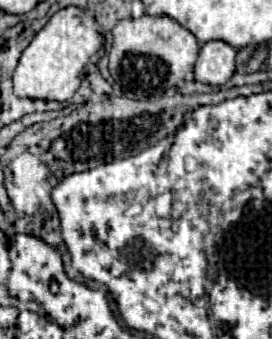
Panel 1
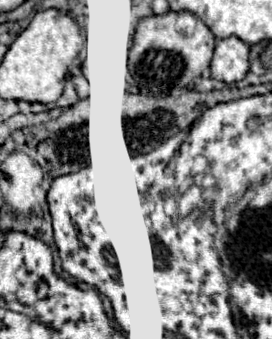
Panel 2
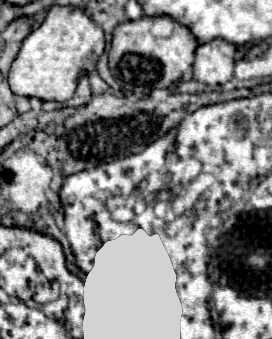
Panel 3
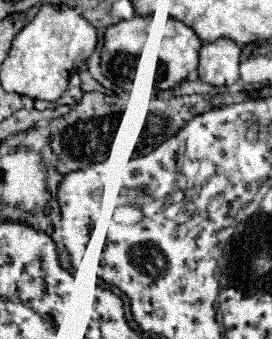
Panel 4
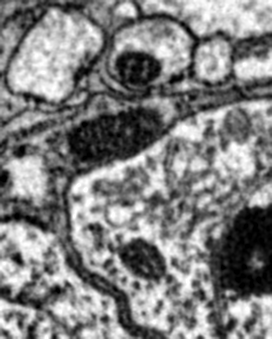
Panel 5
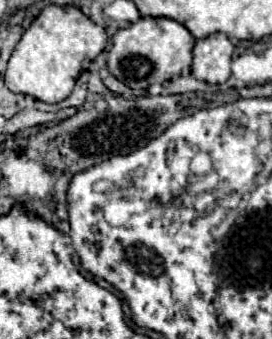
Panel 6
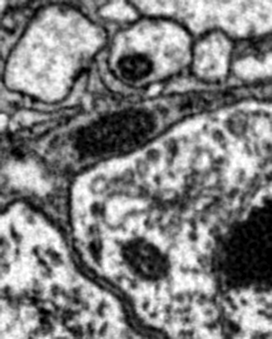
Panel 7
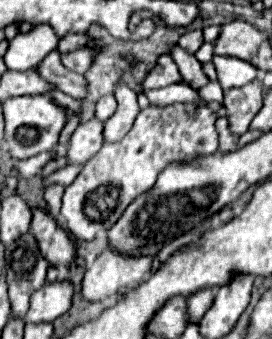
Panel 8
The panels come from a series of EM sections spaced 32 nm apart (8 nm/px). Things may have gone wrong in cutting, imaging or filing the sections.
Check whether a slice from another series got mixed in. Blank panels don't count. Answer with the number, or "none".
8

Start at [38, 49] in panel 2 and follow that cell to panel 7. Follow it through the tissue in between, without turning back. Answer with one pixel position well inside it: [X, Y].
[60, 39]

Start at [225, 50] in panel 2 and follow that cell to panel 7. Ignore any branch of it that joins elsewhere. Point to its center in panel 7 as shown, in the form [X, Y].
[212, 57]

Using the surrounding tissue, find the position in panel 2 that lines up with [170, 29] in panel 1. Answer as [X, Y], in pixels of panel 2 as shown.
[192, 25]

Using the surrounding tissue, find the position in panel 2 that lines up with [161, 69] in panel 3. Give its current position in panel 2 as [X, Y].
[181, 66]

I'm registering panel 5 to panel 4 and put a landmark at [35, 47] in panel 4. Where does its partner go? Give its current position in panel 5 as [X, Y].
[43, 49]

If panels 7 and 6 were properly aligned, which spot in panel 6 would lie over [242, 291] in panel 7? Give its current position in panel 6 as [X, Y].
[242, 291]

